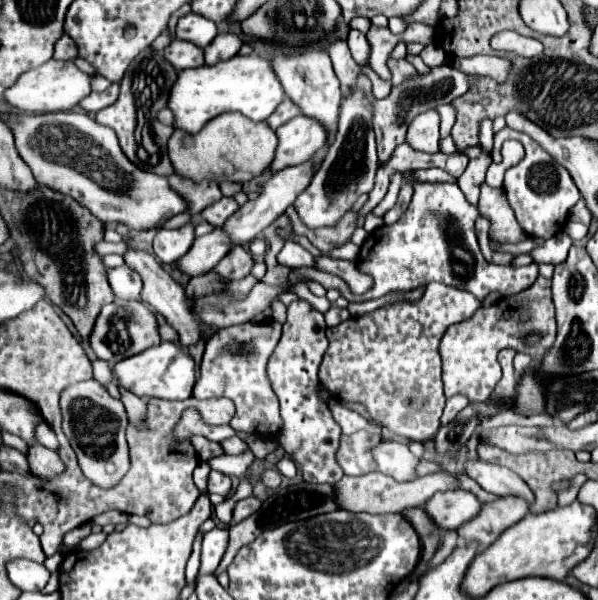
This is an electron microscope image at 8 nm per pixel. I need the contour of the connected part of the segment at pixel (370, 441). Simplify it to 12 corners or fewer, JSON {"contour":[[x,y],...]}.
{"contour":[[342,434],[336,462],[348,476],[378,470],[372,450],[386,438]]}

